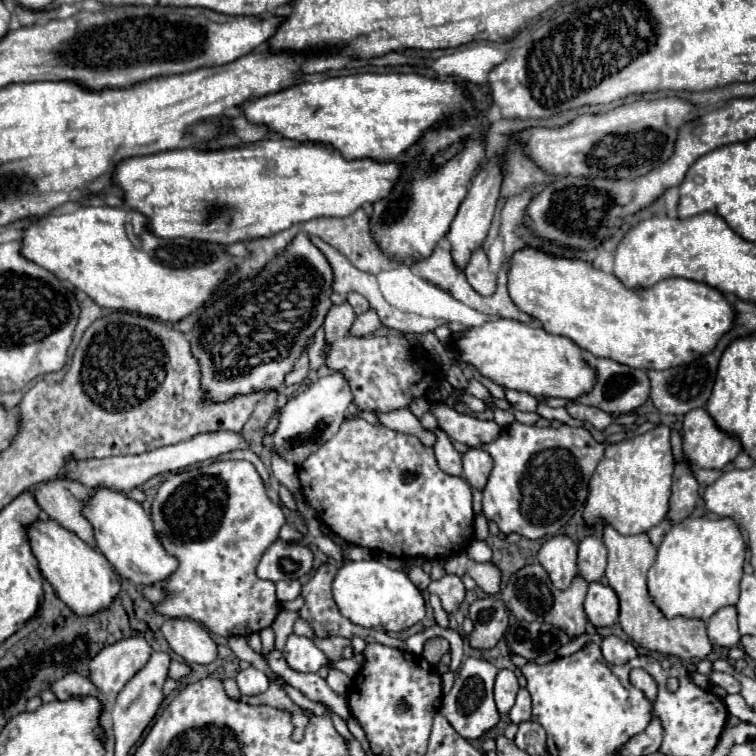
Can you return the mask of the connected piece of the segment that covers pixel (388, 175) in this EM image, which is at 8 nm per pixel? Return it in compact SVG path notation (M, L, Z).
M276 136L276 140L266 138L238 148L184 148L128 158L116 166L114 184L124 190L126 204L150 220L150 230L156 236L188 238L228 246L246 238L268 238L290 228L292 224L308 222L320 216L350 216L366 202L374 204L390 196L396 180L400 180L400 172L402 164L396 160L346 160L328 144L300 144L296 140Z

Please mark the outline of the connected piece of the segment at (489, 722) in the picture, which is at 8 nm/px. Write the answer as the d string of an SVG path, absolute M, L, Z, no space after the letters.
M468 658L458 670L452 690L442 698L440 712L446 716L446 720L452 724L452 728L466 740L480 738L484 732L494 728L500 718L496 704L494 704L494 696L492 696L496 674L498 674L498 668L492 662Z

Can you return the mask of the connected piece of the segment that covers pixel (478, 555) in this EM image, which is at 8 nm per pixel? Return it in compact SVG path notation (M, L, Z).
M474 540L470 544L470 548L466 550L466 554L474 560L474 562L488 562L492 558L492 550L486 542L480 542L480 540Z

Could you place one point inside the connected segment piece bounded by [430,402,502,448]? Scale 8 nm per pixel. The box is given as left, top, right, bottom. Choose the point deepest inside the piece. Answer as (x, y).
(465, 429)

